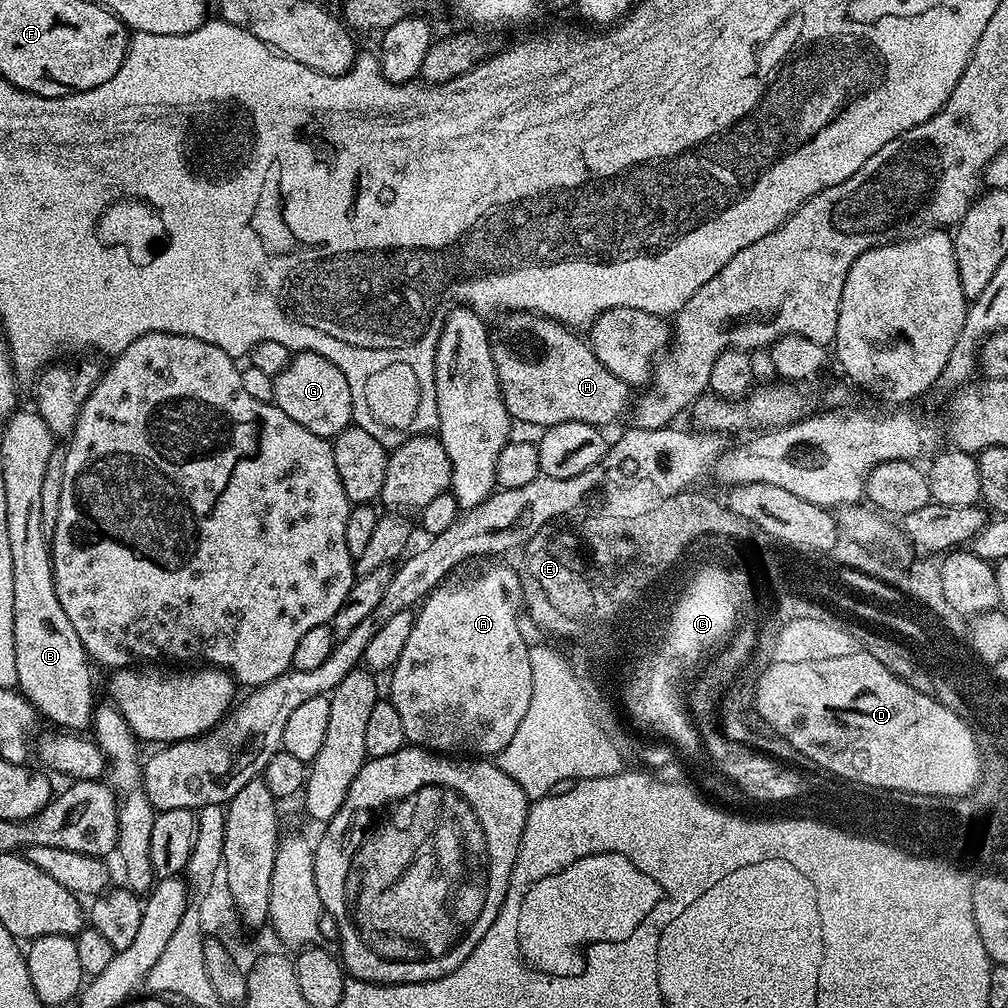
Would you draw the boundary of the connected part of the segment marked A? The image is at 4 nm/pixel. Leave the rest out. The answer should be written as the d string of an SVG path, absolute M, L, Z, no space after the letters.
M496 564L481 576L461 584L452 578L428 593L419 605L410 638L406 638L406 646L402 646L402 654L390 670L390 699L402 718L404 739L409 745L427 748L437 754L492 758L507 746L510 738L514 738L527 708L525 703L518 702L518 676L528 670L524 646L516 629L519 594L515 573L515 567L503 568Z

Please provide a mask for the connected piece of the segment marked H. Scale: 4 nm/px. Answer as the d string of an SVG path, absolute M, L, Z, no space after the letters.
M509 312L501 315L500 320L491 329L492 353L494 354L494 370L498 370L500 393L506 402L506 410L513 421L524 424L537 424L543 430L550 426L558 426L562 422L586 422L597 426L612 424L620 415L630 408L630 385L622 382L622 378L614 378L602 362L593 354L587 339L580 340L575 331L565 325L540 316L536 312Z

